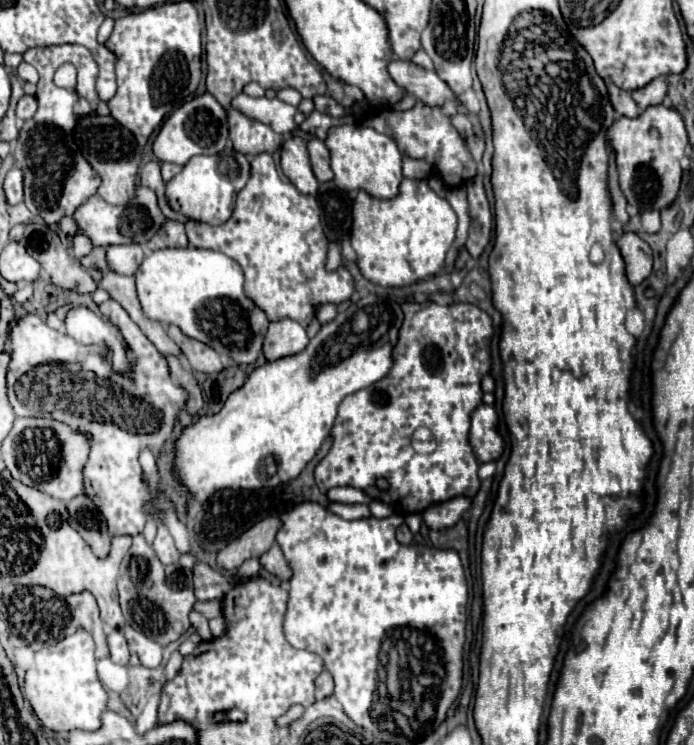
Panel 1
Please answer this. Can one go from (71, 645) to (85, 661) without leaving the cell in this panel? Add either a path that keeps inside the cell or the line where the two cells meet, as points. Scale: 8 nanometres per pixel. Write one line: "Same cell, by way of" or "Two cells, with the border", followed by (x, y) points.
Same cell, by way of (76, 655)

